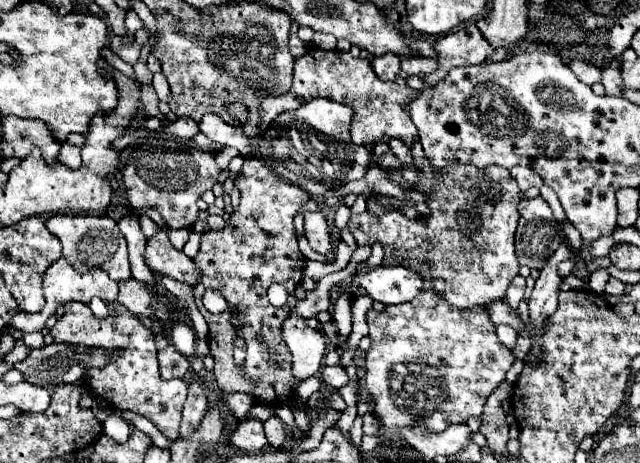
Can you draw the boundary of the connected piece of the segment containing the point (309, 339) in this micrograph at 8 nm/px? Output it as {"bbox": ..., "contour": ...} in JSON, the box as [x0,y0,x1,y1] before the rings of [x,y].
{"bbox":[283,314,327,380],"contour":[[[293,314],[283,322],[283,340],[287,342],[293,354],[293,374],[299,380],[305,380],[321,370],[323,356],[327,352],[325,336],[307,326],[307,320]]]}

